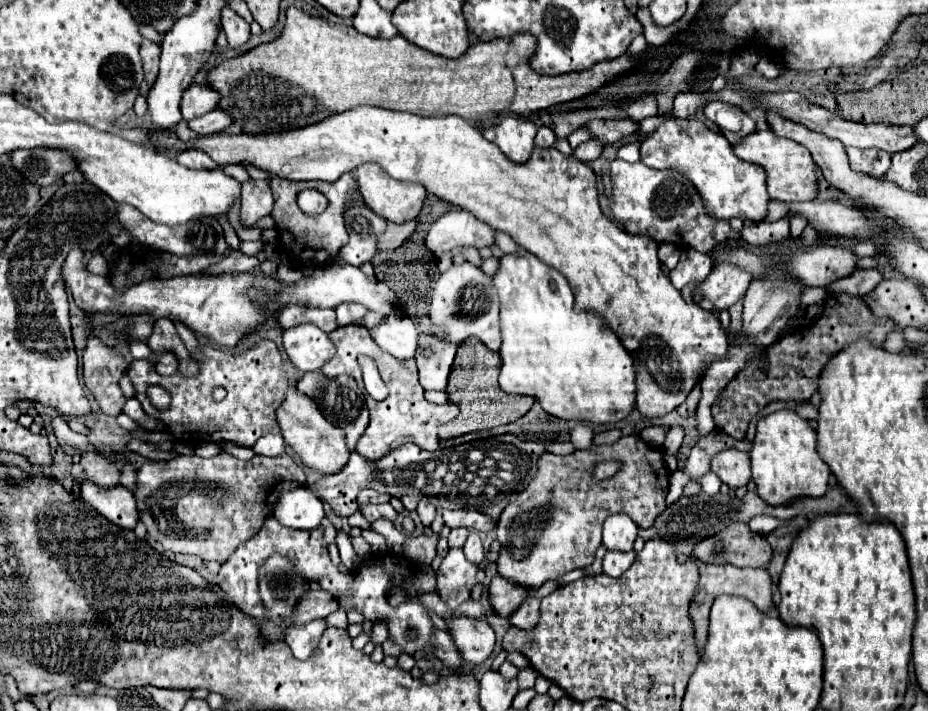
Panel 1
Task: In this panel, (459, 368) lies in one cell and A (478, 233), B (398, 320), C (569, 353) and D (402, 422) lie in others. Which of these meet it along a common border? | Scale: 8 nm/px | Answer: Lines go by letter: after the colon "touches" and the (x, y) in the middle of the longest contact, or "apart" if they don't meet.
A: apart
B: apart
C: touches (503, 389)
D: touches (450, 420)

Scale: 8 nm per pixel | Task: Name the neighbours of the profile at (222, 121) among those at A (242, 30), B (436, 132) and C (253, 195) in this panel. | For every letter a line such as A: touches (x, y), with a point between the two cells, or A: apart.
A: apart
B: touches (211, 133)
C: apart

